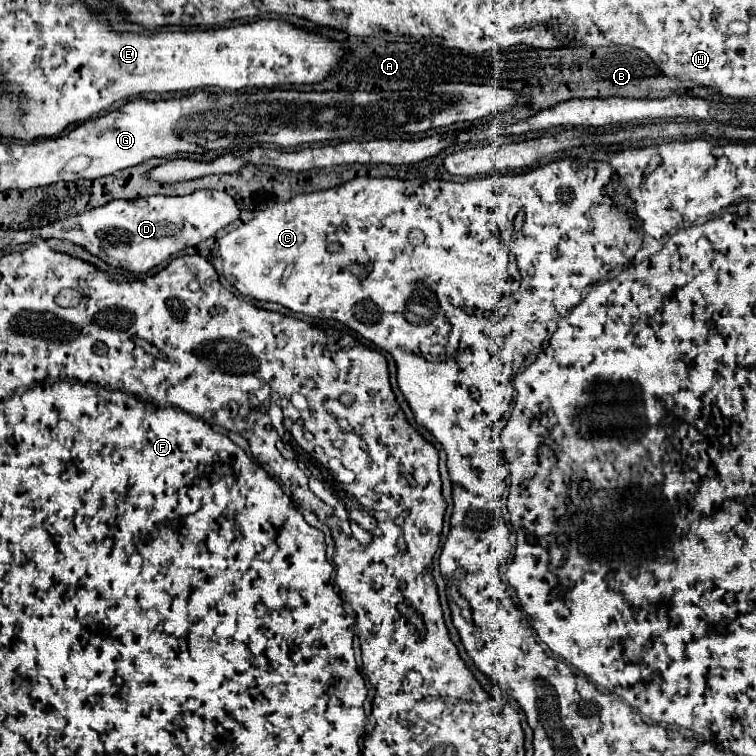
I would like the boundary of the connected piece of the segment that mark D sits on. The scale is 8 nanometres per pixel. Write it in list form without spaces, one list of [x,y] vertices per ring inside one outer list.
[[[202,189],[184,197],[138,197],[130,201],[114,199],[102,207],[38,227],[34,229],[34,235],[40,239],[54,237],[76,243],[112,267],[122,267],[132,273],[148,273],[170,255],[198,245],[238,217],[240,209],[230,195]]]

